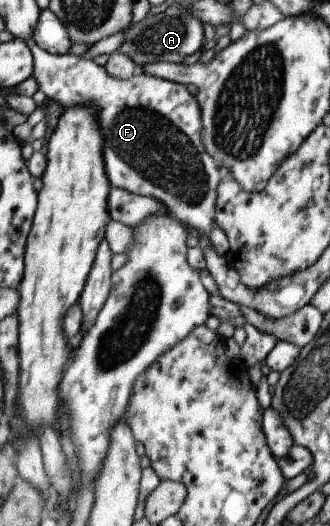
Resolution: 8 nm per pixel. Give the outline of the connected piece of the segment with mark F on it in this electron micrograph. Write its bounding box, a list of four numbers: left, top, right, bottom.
[22,37,222,238]

